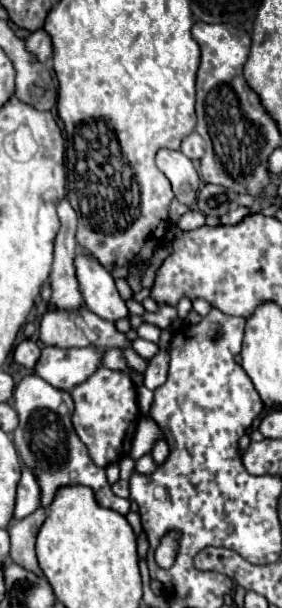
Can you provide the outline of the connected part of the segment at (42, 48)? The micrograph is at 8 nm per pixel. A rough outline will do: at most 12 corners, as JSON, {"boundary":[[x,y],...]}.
{"boundary":[[45,29],[27,37],[27,47],[43,63],[51,57],[51,37]]}

